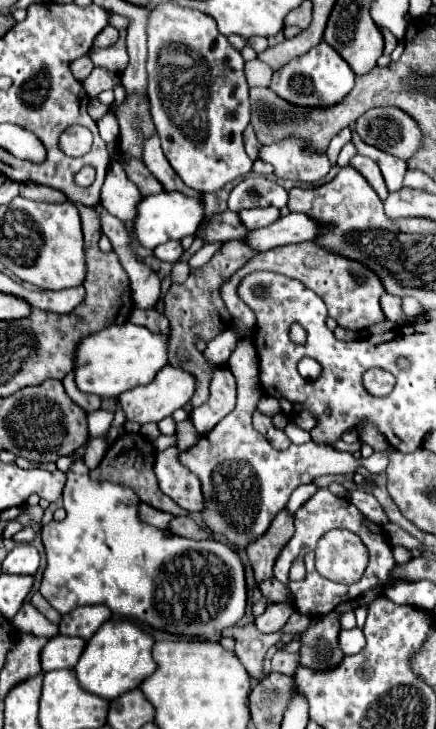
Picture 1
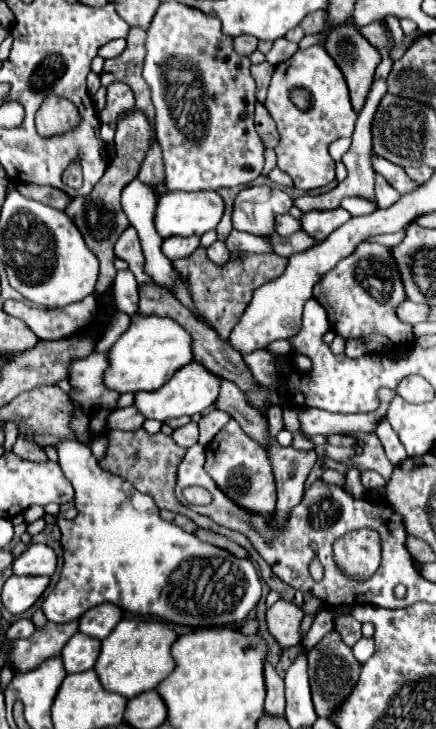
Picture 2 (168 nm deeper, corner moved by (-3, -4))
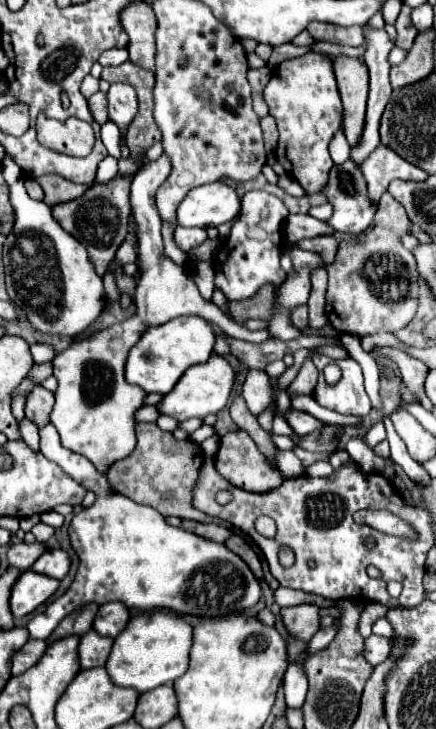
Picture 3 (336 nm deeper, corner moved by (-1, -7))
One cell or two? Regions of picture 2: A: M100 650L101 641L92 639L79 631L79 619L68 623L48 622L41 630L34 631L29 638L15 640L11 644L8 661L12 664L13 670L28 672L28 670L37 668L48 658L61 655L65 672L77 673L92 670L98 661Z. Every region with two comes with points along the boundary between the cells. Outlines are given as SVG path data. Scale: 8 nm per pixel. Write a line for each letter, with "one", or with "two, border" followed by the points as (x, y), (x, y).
A: two, border (79, 631), (63, 646), (60, 650), (61, 654)

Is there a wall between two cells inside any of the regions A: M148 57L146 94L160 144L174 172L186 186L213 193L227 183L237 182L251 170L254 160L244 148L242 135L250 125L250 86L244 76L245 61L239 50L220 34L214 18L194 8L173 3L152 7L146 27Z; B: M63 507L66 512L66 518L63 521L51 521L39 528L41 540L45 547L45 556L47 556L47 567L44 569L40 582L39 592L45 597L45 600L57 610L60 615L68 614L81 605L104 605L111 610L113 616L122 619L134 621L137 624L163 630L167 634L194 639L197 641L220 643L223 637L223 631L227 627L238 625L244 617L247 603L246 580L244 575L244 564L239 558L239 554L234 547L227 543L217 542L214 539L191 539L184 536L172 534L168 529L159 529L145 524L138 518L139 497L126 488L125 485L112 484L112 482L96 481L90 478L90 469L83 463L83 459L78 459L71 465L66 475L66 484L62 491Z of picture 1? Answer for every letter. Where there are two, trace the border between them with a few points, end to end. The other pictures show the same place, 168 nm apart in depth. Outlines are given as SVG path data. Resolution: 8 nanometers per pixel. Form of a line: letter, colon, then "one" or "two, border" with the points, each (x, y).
A: one
B: one

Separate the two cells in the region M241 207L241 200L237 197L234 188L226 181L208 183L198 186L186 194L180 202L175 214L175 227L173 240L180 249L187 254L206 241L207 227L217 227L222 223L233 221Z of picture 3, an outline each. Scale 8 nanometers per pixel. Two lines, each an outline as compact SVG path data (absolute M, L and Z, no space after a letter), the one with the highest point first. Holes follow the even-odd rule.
M226 181L198 186L186 194L175 214L179 227L217 227L233 221L241 207L241 200Z
M177 226L175 227L173 240L184 253L190 254L193 249L196 249L196 247L199 247L206 241L206 232L206 228L186 228Z

